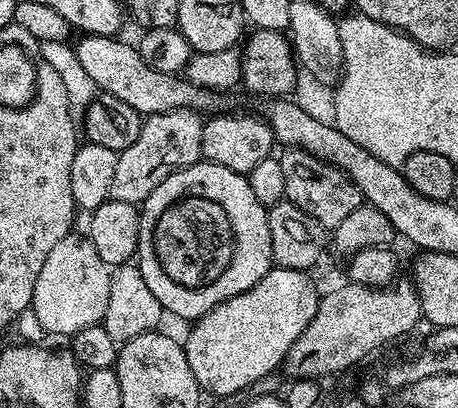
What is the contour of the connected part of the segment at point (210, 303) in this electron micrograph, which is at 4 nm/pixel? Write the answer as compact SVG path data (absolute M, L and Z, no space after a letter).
M206 161L194 163L192 167L186 167L165 177L165 181L161 181L161 185L157 185L157 189L153 189L153 193L149 193L149 197L139 207L137 265L141 269L141 277L145 277L145 285L149 285L149 293L153 293L157 301L161 301L163 310L168 316L176 315L179 319L187 319L186 321L200 319L202 315L209 313L229 297L237 297L237 293L245 293L253 285L257 285L257 281L261 281L261 277L265 277L265 273L271 270L273 264L269 245L267 208L261 205L261 201L257 201L257 197L253 197L253 189L249 189L249 181L245 175L239 175L233 169L225 169L225 165Z

